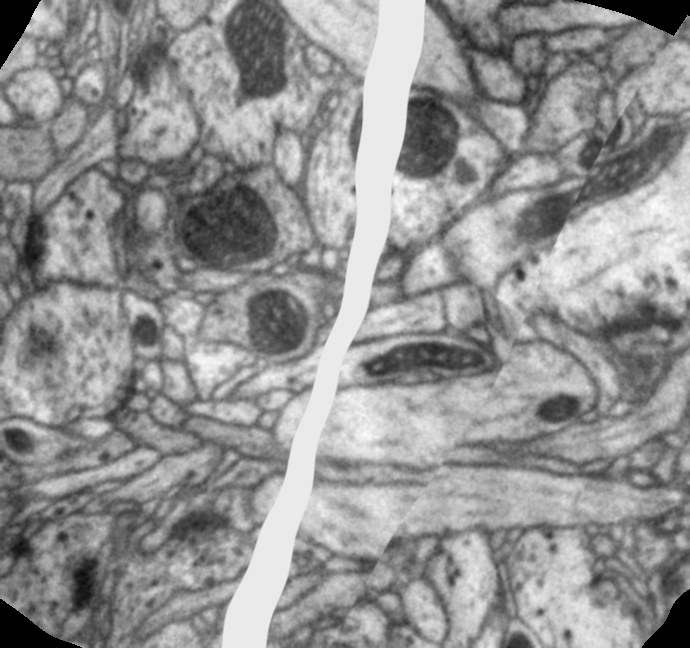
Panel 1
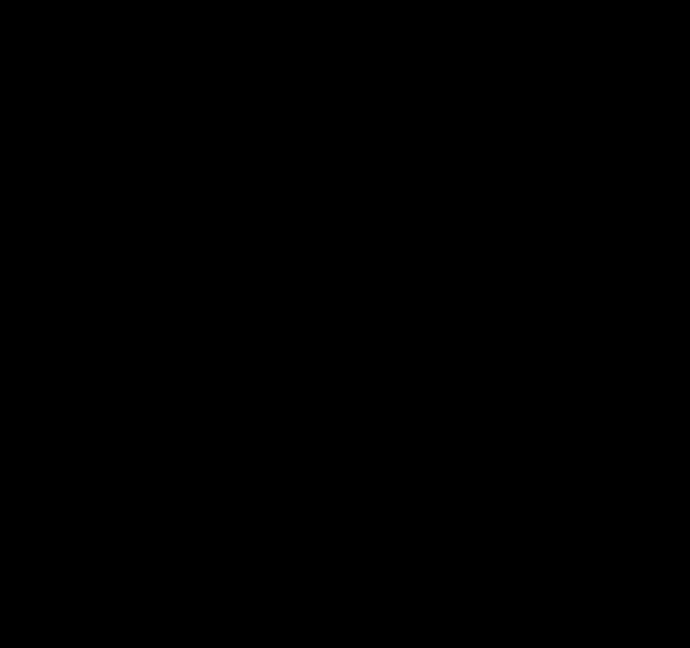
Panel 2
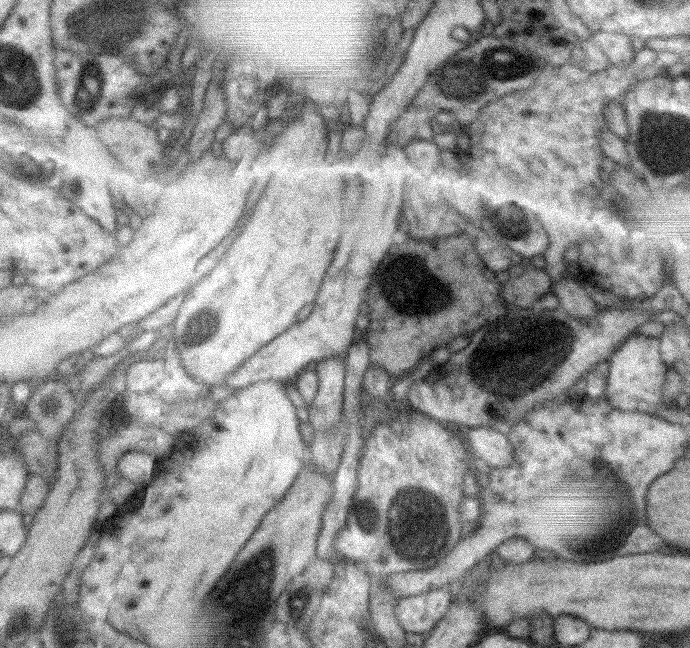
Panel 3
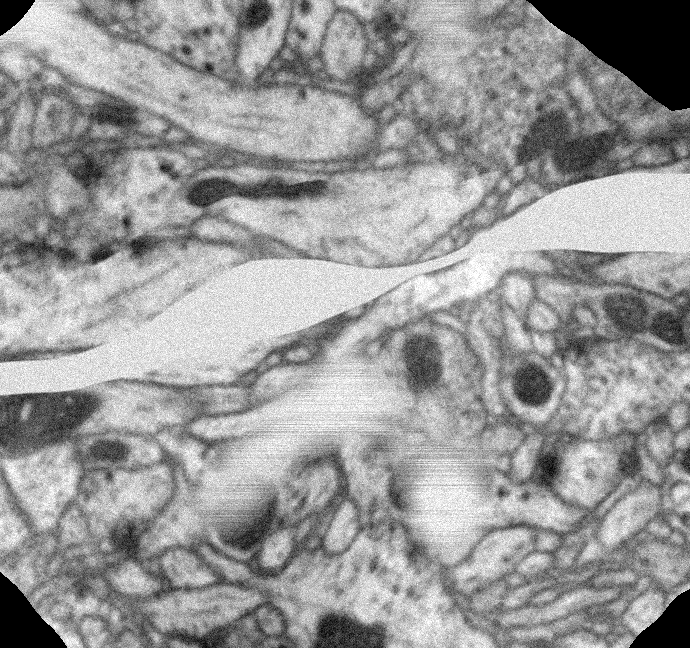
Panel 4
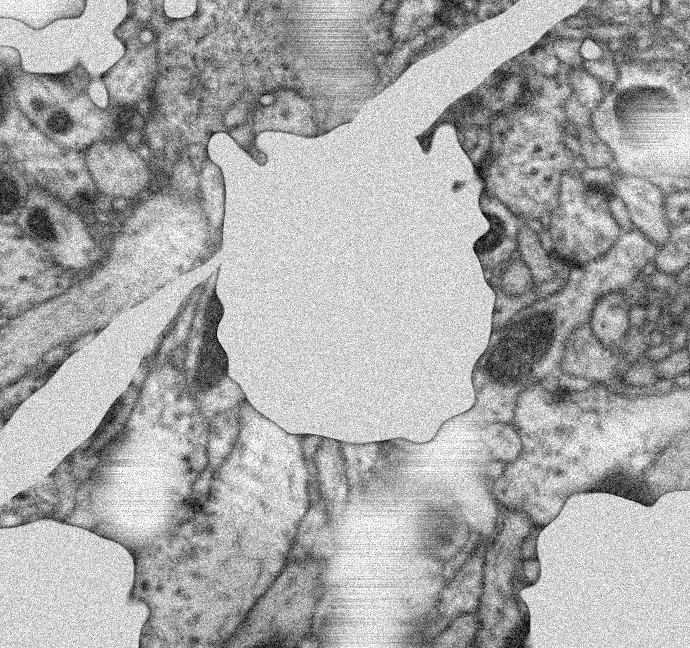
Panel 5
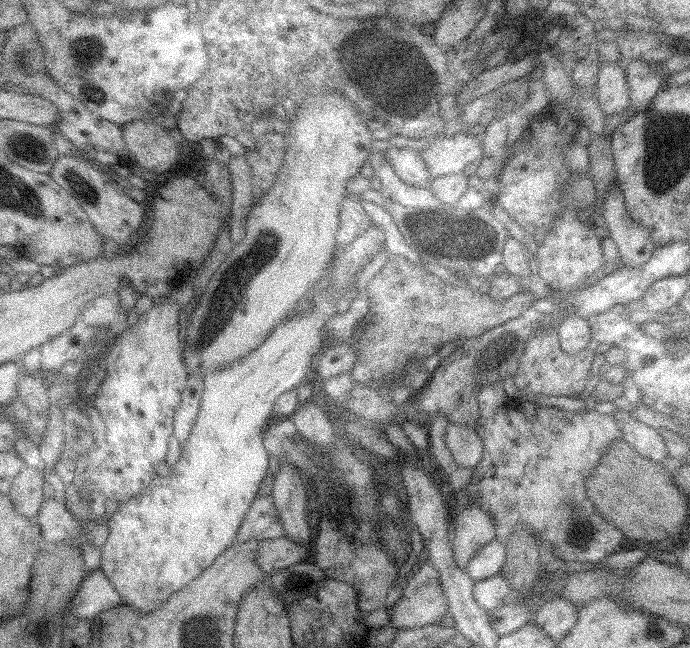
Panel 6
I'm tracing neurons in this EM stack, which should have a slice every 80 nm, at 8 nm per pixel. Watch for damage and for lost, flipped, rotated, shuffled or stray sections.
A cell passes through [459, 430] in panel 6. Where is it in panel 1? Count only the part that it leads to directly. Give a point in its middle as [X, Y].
[291, 160]

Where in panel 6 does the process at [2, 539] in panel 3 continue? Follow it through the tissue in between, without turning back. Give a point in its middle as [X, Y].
[58, 525]

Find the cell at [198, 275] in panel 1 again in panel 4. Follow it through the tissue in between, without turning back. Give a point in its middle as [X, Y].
[504, 439]

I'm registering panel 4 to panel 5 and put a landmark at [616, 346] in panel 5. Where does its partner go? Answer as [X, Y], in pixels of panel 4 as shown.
[488, 560]

